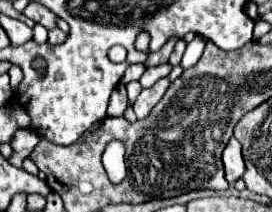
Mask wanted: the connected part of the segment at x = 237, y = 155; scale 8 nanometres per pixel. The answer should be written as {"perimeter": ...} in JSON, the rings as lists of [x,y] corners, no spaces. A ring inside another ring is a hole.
{"perimeter":[[[236,138],[228,142],[228,146],[222,152],[222,162],[226,168],[226,180],[234,184],[244,174],[244,158],[242,158],[242,146]]]}

